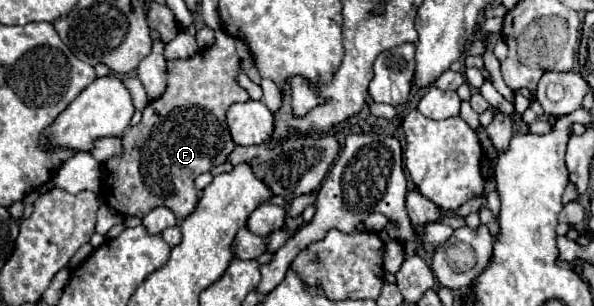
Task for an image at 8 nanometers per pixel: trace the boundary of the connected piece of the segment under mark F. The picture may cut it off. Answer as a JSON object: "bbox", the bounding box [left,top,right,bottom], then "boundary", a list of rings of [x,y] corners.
{"bbox":[103,34,247,222],"boundary":[[[217,34],[215,44],[198,52],[185,60],[169,60],[167,62],[167,90],[161,98],[149,102],[143,112],[143,120],[139,126],[133,126],[123,132],[123,148],[125,152],[117,158],[107,160],[107,184],[103,188],[103,200],[115,208],[123,216],[143,218],[153,208],[169,208],[175,212],[177,222],[185,220],[193,208],[197,206],[197,190],[195,178],[203,172],[209,172],[213,166],[227,162],[229,152],[233,152],[235,144],[231,140],[229,128],[225,124],[225,112],[231,104],[247,102],[247,92],[235,82],[239,72],[237,68],[239,56],[235,52],[235,40],[229,34]]]}

